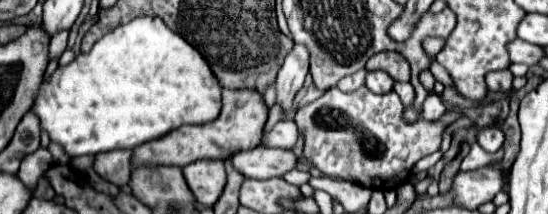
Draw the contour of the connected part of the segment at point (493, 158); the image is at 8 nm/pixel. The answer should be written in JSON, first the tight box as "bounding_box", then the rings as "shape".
{"bounding_box":[460,143,504,171],"shape":[[[474,143],[472,149],[470,149],[470,153],[464,157],[460,169],[462,171],[472,171],[472,169],[478,169],[478,167],[488,167],[488,165],[500,163],[502,157],[504,157],[504,149],[500,149],[496,153],[488,153],[478,143]]]}

